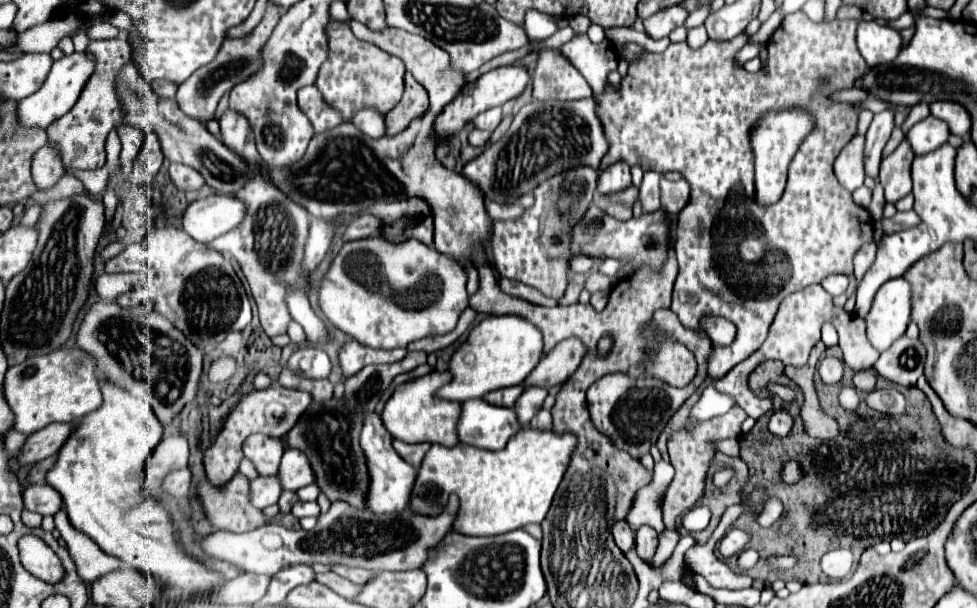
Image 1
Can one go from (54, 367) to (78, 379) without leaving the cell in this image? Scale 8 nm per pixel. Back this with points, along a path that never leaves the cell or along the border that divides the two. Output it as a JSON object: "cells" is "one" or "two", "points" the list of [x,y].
{"cells":"one","points":[[66,375]]}

